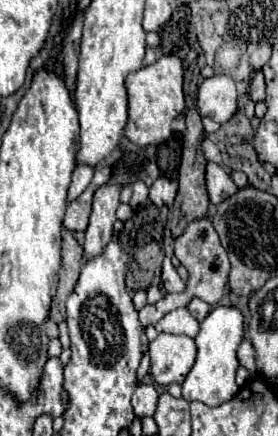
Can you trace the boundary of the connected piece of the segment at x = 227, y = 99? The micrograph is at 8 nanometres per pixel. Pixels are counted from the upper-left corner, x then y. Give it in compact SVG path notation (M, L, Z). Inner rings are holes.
M226 75L204 79L198 89L198 111L216 123L226 123L236 113L236 85Z

